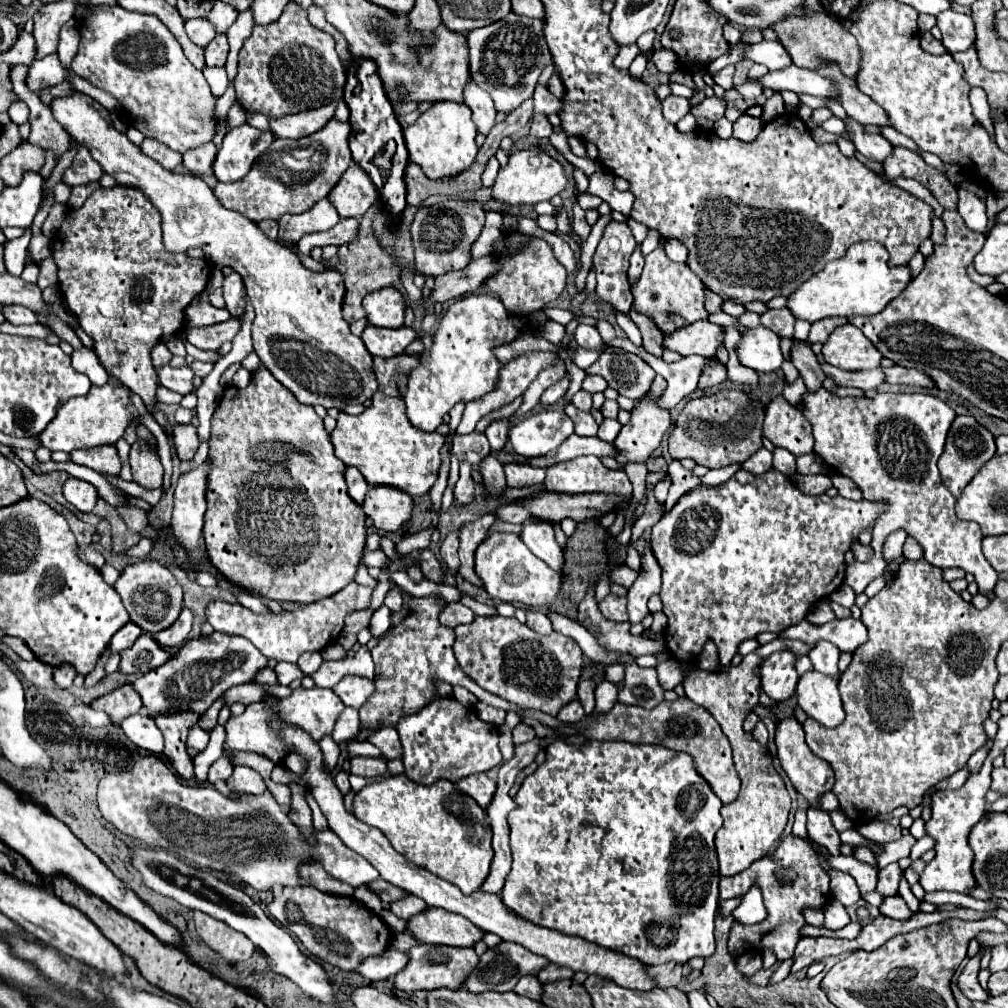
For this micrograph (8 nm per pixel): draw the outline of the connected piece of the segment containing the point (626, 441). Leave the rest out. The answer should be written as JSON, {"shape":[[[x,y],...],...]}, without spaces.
{"shape":[[[655,376],[655,380],[653,380],[653,384],[651,384],[651,390],[639,400],[639,404],[631,410],[631,420],[629,420],[629,424],[625,424],[623,428],[621,428],[621,432],[619,432],[619,436],[615,438],[615,446],[621,450],[621,456],[617,456],[617,462],[621,462],[621,464],[625,464],[625,462],[645,462],[651,454],[653,454],[653,450],[661,444],[661,440],[663,440],[663,436],[671,430],[671,424],[673,424],[673,420],[671,420],[671,412],[669,410],[663,410],[661,406],[659,406],[659,398],[663,396],[663,390],[667,388],[667,382],[665,382],[665,378],[663,376]]]}

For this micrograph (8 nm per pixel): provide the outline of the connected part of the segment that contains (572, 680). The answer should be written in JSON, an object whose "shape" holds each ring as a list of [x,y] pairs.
{"shape":[[[475,616],[471,624],[455,626],[455,656],[481,688],[515,702],[523,708],[535,708],[557,716],[565,702],[575,700],[577,682],[583,670],[583,652],[569,636],[551,632],[549,636],[535,634],[517,618],[505,616]]]}

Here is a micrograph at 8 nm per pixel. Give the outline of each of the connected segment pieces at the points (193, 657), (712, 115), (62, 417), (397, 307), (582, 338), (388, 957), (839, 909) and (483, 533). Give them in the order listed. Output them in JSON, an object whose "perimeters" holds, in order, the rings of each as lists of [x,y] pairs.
{"perimeters":[[[[213,632],[211,636],[187,640],[169,662],[159,666],[159,670],[151,670],[145,676],[137,678],[133,682],[133,688],[139,692],[149,716],[157,712],[179,710],[195,710],[203,714],[227,688],[251,682],[255,672],[267,666],[267,660],[269,658],[263,656],[247,638]]],[[[711,96],[711,98],[705,98],[701,104],[693,106],[691,108],[691,114],[699,120],[711,120],[711,122],[717,122],[719,118],[723,118],[725,114],[725,100],[717,98],[717,96]]],[[[113,384],[91,386],[91,390],[85,396],[71,398],[67,404],[63,404],[61,410],[57,412],[57,418],[51,424],[47,424],[47,430],[43,430],[43,434],[31,436],[31,438],[53,452],[57,450],[71,452],[77,448],[95,448],[103,444],[115,444],[135,416],[139,416],[139,412],[133,406],[127,388],[115,388]]],[[[395,288],[377,290],[363,298],[363,308],[367,312],[367,322],[379,328],[399,328],[403,326],[405,298]]],[[[579,324],[575,328],[575,340],[581,348],[593,348],[599,350],[603,348],[603,338],[599,336],[599,332],[595,330],[595,326],[587,326],[587,324]]],[[[391,948],[391,950],[385,950],[385,954],[381,956],[363,960],[363,964],[359,966],[359,974],[371,982],[383,982],[399,974],[403,966],[407,966],[407,952],[399,952]]],[[[831,900],[827,904],[827,908],[823,908],[823,912],[825,912],[825,926],[829,930],[839,930],[839,928],[843,928],[843,926],[847,926],[851,922],[849,914],[847,914],[847,910],[845,910],[845,906],[841,902]]],[[[481,514],[479,518],[465,522],[463,526],[457,528],[459,530],[459,560],[461,560],[459,574],[475,586],[481,586],[481,582],[479,582],[479,576],[475,574],[473,552],[487,538],[487,530],[493,522],[495,522],[493,514]]]]}

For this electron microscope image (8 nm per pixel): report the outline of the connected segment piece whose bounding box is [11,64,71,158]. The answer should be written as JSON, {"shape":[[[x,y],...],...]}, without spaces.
{"shape":[[[17,64],[11,68],[13,90],[31,110],[31,114],[29,114],[31,134],[29,134],[27,142],[31,142],[43,150],[51,150],[57,158],[61,158],[63,154],[67,154],[71,150],[71,136],[53,118],[51,108],[41,102],[39,94],[31,94],[31,90],[27,90],[27,82],[25,82],[27,70],[29,68],[23,64]]]}

